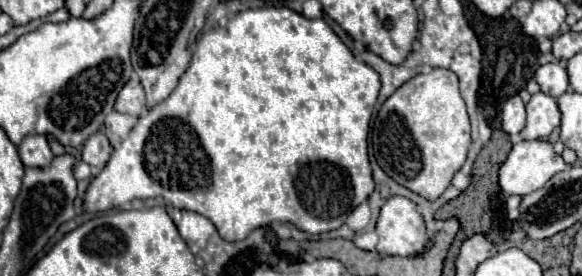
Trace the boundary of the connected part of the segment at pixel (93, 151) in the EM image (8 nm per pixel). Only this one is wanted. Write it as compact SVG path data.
M96 132L88 138L88 142L84 142L84 150L82 150L82 160L90 166L104 166L110 158L112 146L106 138L104 132Z

